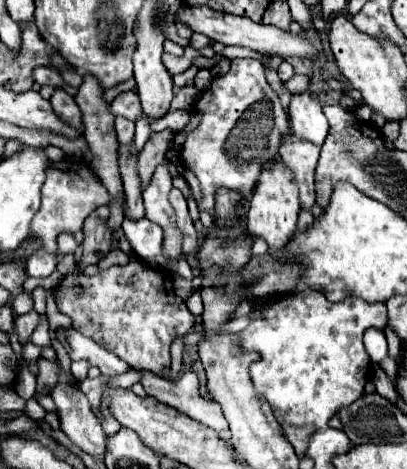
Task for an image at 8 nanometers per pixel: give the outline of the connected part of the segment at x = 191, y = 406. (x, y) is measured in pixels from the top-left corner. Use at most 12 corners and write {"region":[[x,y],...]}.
{"region":[[142,372],[148,396],[188,414],[228,438],[216,402],[198,394],[198,378],[184,372],[174,382]]}

